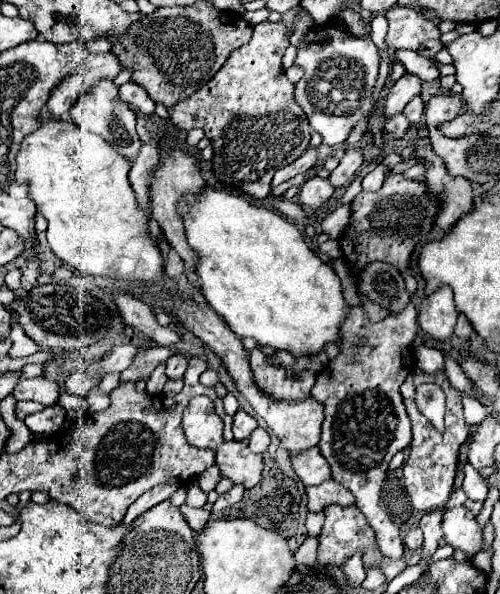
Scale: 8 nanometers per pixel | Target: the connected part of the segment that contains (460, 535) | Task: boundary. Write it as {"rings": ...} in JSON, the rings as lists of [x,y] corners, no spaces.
{"rings":[[[445,506],[441,528],[449,546],[463,550],[467,554],[477,554],[481,550],[483,542],[481,530],[477,526],[475,514],[465,506],[455,506],[455,508]]]}

